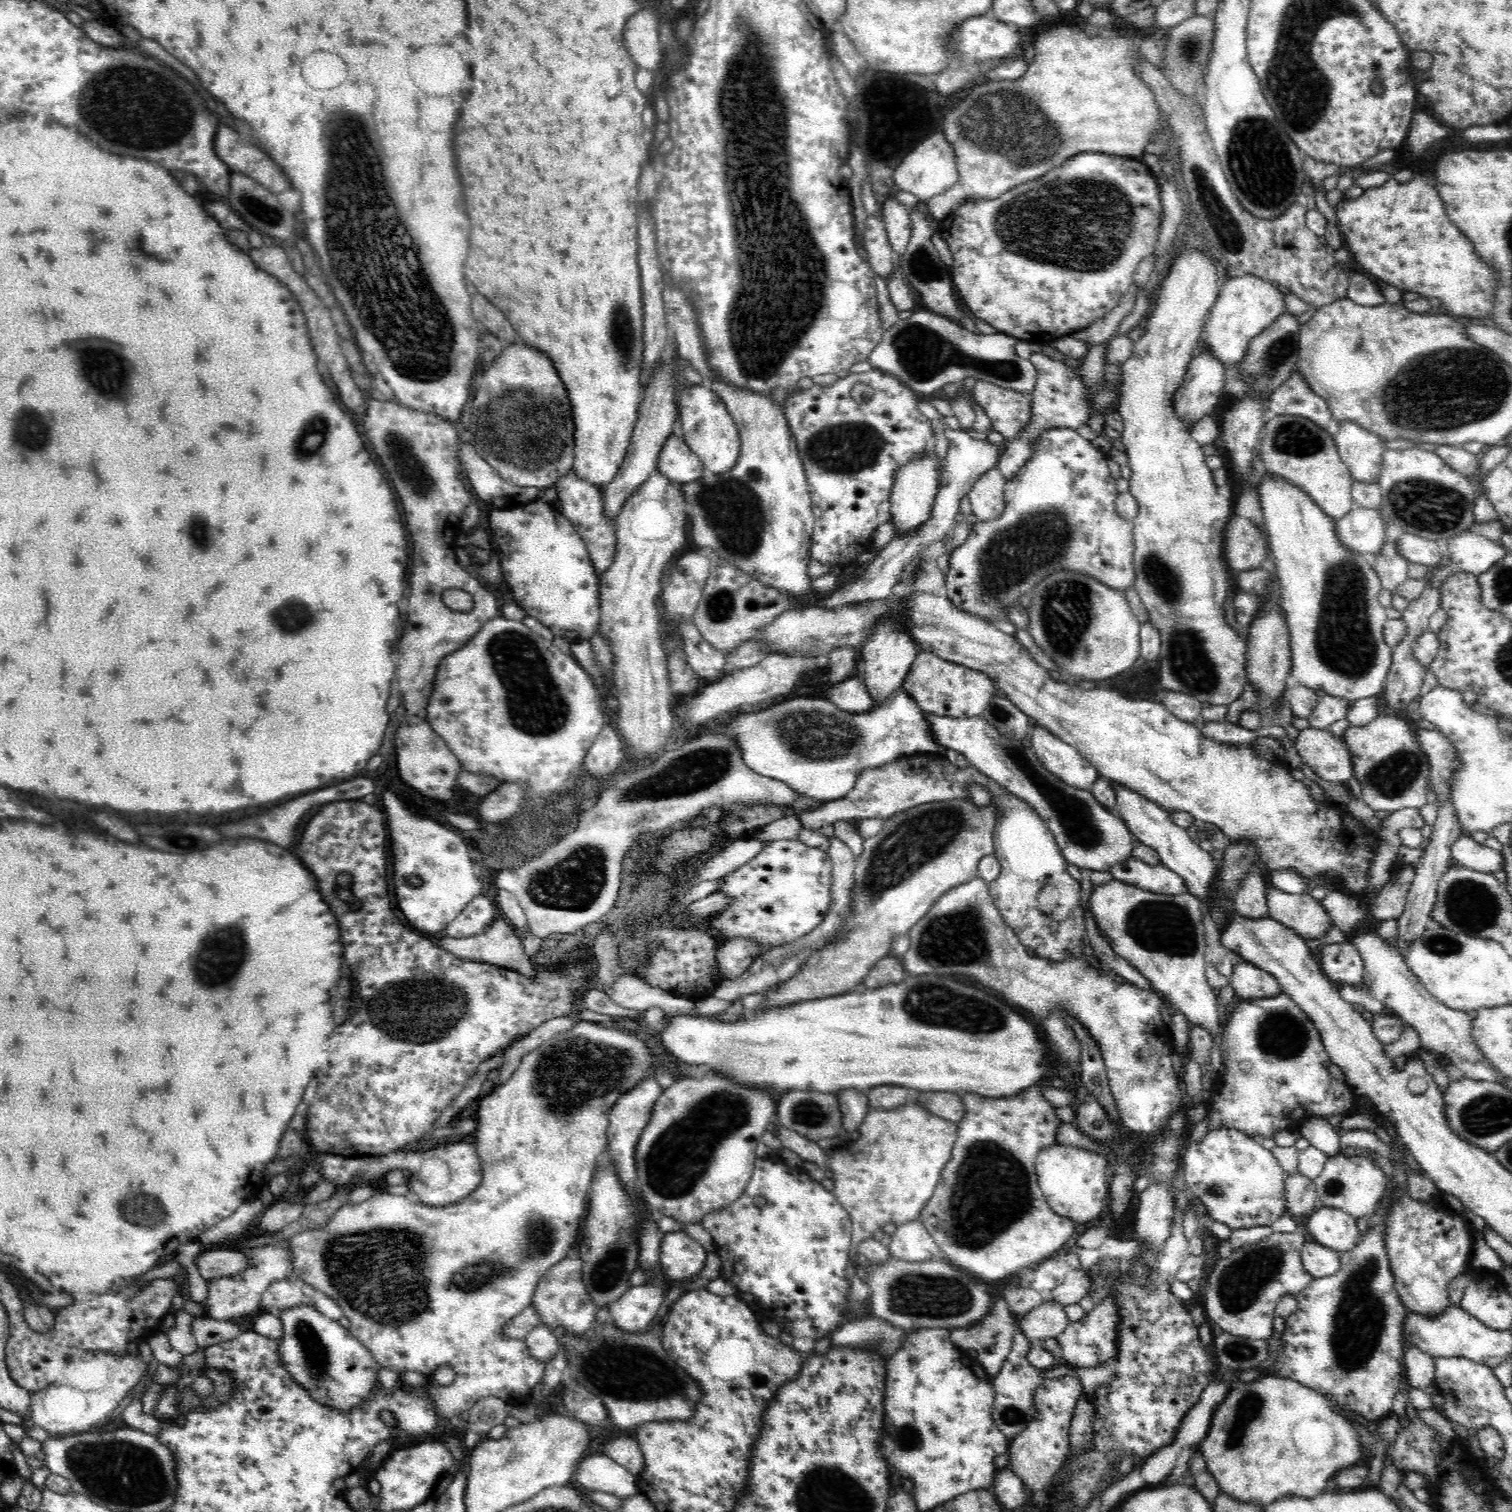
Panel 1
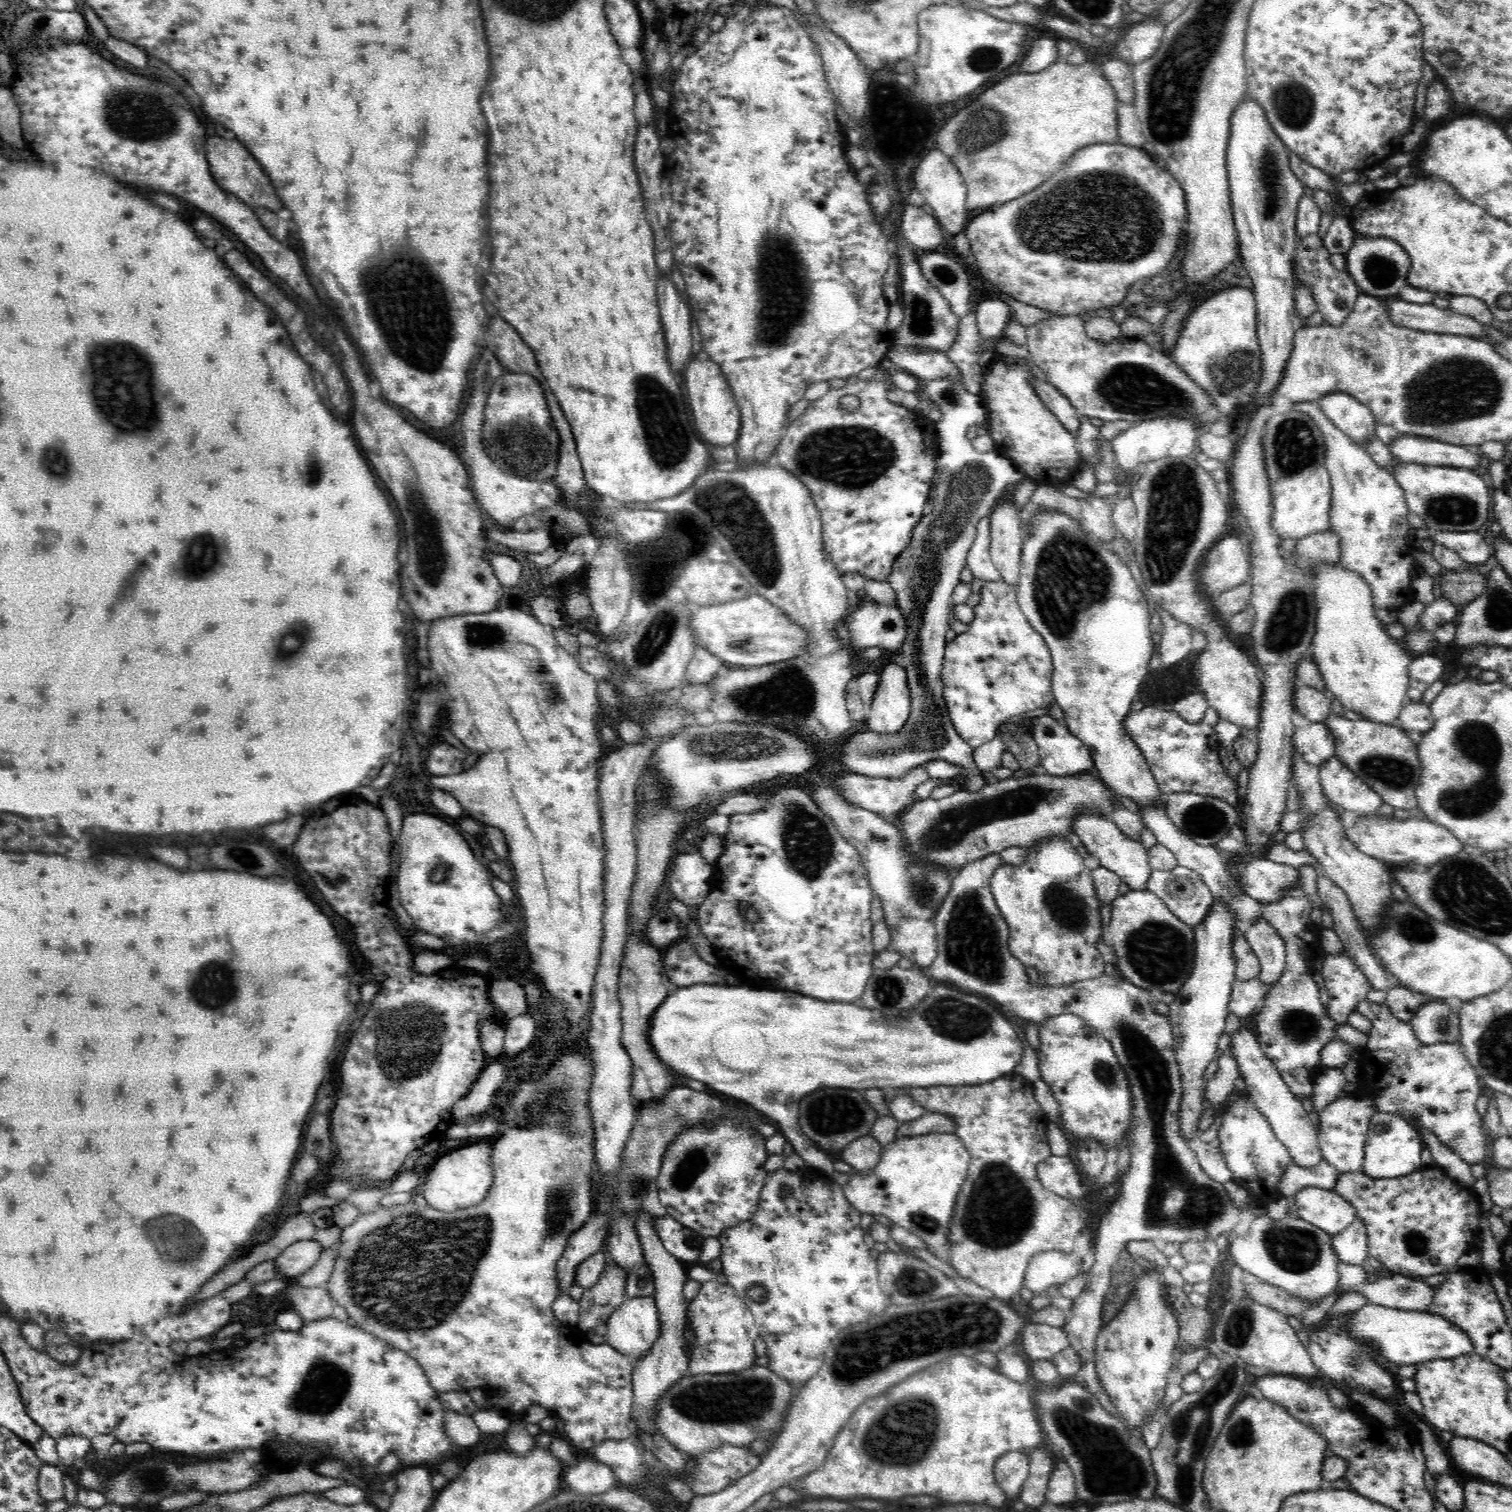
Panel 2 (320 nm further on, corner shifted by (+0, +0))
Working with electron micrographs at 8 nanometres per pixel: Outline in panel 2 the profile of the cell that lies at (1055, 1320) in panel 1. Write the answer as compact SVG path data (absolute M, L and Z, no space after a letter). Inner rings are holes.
M1025 1324L1022 1331L1024 1352L1033 1362L1036 1360L1051 1360L1070 1346L1066 1331L1058 1326L1048 1324Z

